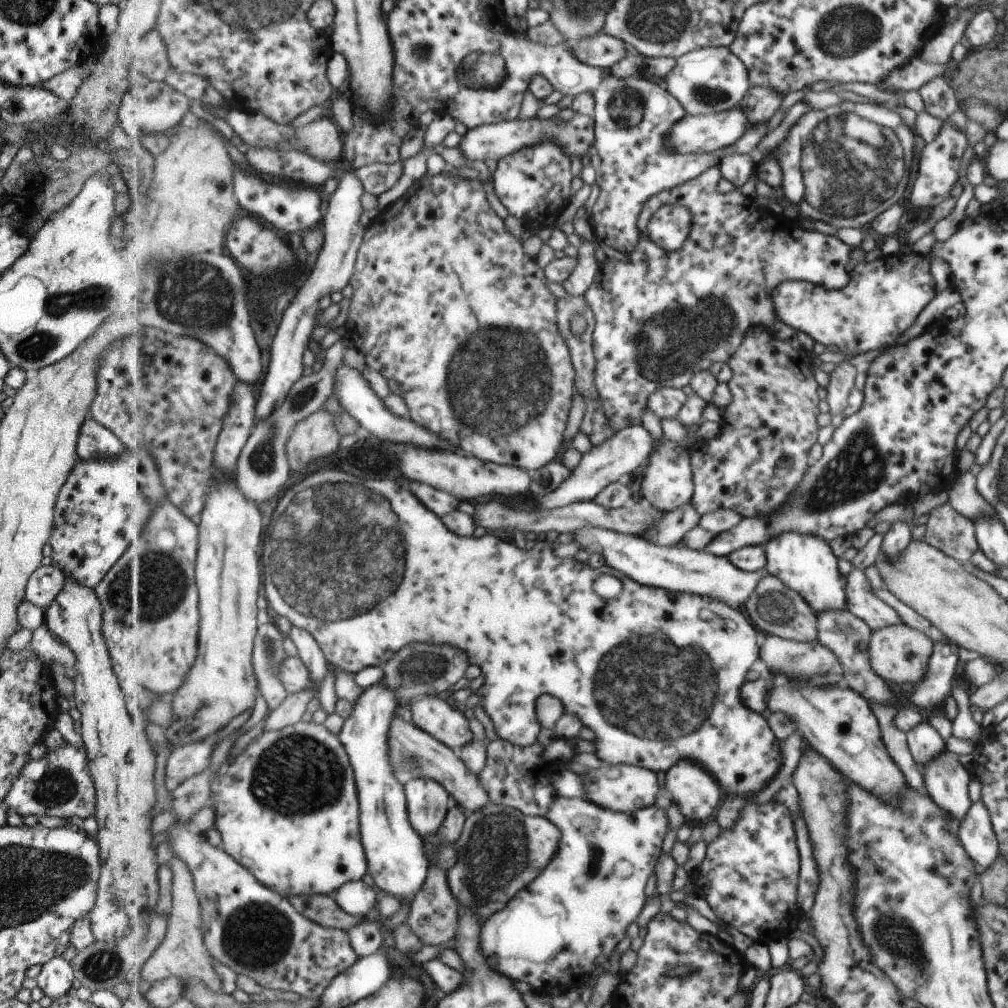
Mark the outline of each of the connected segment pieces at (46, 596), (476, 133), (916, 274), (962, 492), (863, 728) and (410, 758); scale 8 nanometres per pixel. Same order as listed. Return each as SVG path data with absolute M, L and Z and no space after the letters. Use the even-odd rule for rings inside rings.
M54 564L40 566L28 577L24 599L31 602L33 606L45 610L63 588L64 578L61 570Z
M575 113L568 122L556 116L546 120L536 117L530 120L517 119L477 126L477 128L468 129L462 137L463 141L458 148L465 158L472 161L495 160L499 162L505 156L515 154L527 146L537 146L541 142L555 142L569 154L569 157L579 156L581 158L584 155L589 155L595 149L596 120L579 113Z
M897 252L892 256L880 255L872 262L861 261L851 268L851 282L841 290L831 290L813 286L797 280L781 283L775 290L773 302L780 320L803 332L815 343L836 346L844 355L860 354L869 350L883 350L896 345L895 340L913 324L917 314L935 296L934 278L929 274L929 260L925 256L911 252Z
M965 472L959 476L959 480L947 490L948 504L961 516L969 521L979 516L994 516L995 512L975 488L975 476L971 472Z
M779 679L777 684L767 698L768 709L773 712L785 714L795 722L796 730L804 742L825 757L834 769L837 769L842 776L849 778L851 782L859 784L865 792L871 792L873 796L879 796L887 804L895 804L903 792L907 790L907 782L901 774L901 770L895 766L895 762L889 758L885 746L881 742L879 726L873 716L867 702L858 693L851 690L839 690L839 686L823 686L819 688L795 688L794 679Z
M395 716L389 736L391 744L391 764L395 768L395 776L407 785L415 778L431 778L439 782L453 798L460 808L468 815L485 808L491 803L491 796L483 782L475 772L467 768L467 764L460 758L459 753L446 746L416 726L413 721L407 722L403 716Z

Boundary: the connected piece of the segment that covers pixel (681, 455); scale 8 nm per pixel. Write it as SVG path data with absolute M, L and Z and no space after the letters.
M647 410L643 416L643 426L651 432L654 439L654 452L646 466L642 478L643 498L664 513L683 508L693 498L693 472L691 472L691 454L675 442L667 440L661 428L661 419Z

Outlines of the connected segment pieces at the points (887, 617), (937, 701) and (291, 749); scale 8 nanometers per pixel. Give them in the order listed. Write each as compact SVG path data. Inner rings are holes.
M852 568L846 580L847 611L861 620L869 630L900 624L899 616L873 592L859 568Z
M949 641L934 642L934 652L927 664L926 675L915 684L915 688L913 688L909 696L909 701L915 708L918 708L918 710L931 710L931 708L937 708L943 704L943 700L950 695L950 685L953 682L957 661L958 652L954 643Z
M308 719L282 730L267 730L214 772L211 797L223 849L282 896L333 895L349 880L361 881L369 870L362 842L358 785L351 758L338 734Z

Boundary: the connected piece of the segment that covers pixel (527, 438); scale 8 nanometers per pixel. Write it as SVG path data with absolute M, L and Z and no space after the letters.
M447 171L437 176L427 174L421 181L415 182L401 199L381 211L376 220L365 229L356 272L350 283L354 295L345 324L347 338L364 355L367 367L381 372L391 391L407 402L412 421L439 434L443 440L449 440L466 455L475 455L499 465L526 468L528 472L539 471L551 462L560 461L569 448L565 432L569 428L577 394L571 348L567 346L558 328L558 299L549 290L547 281L544 269L525 254L521 238L507 232L505 222L491 208L483 183L477 179L451 176Z

